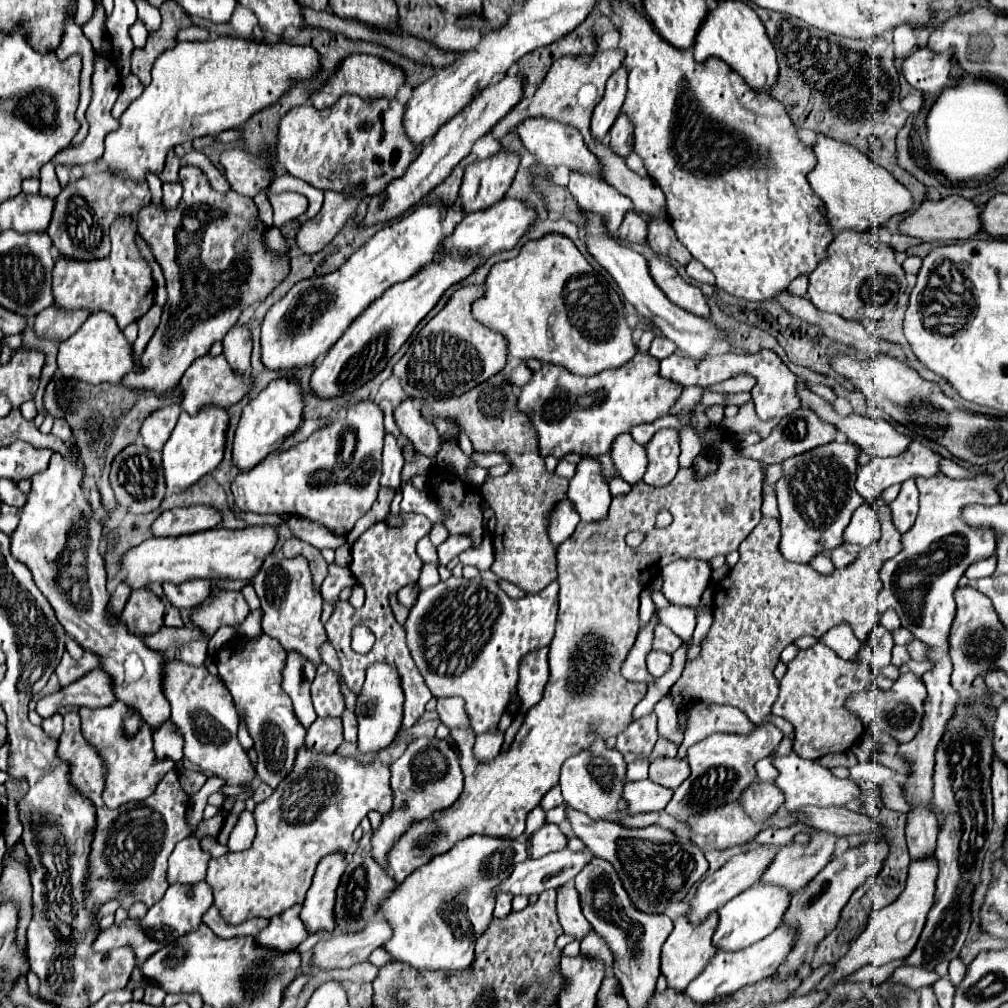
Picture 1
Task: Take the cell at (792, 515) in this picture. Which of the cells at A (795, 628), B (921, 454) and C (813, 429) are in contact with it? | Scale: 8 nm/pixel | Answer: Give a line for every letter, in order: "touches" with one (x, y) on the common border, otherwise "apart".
A: touches (783, 554)
B: touches (855, 486)
C: touches (808, 451)

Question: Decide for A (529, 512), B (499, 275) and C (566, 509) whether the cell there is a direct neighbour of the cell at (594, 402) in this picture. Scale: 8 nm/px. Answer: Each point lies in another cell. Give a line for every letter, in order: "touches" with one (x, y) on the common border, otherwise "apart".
A: touches (530, 422)
B: touches (590, 375)
C: apart

